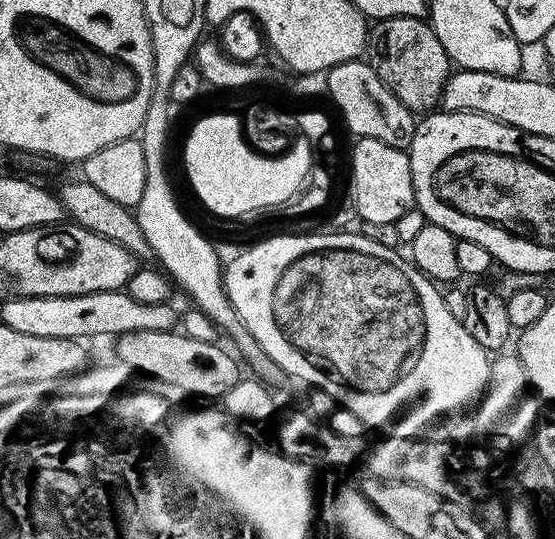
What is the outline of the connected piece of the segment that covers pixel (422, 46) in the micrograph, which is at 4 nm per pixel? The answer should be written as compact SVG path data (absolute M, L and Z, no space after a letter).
M391 17L376 20L367 31L367 51L373 54L368 56L367 62L408 111L429 113L440 104L451 64L439 37L435 37L432 26L425 19Z

